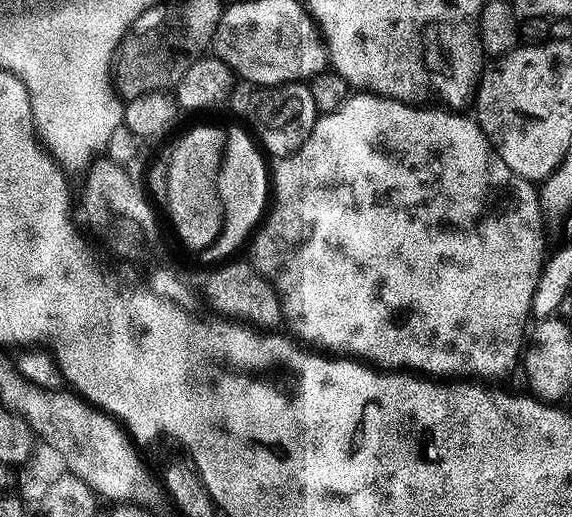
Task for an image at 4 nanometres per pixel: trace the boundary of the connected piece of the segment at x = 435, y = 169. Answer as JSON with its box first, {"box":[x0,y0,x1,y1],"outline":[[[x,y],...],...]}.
{"box":[249,91,548,379],"outline":[[[358,91],[338,109],[321,114],[308,139],[304,139],[304,143],[290,156],[281,158],[275,164],[278,166],[273,166],[272,204],[260,228],[253,234],[249,256],[254,267],[277,291],[285,324],[290,324],[290,331],[295,338],[342,355],[357,355],[392,371],[421,371],[426,375],[475,375],[480,379],[496,377],[519,364],[524,349],[522,320],[531,316],[533,293],[548,257],[546,233],[542,230],[544,210],[540,193],[531,182],[516,175],[516,171],[512,171],[504,159],[500,159],[473,116],[465,117],[465,112],[449,107],[422,108],[426,107]]]}

